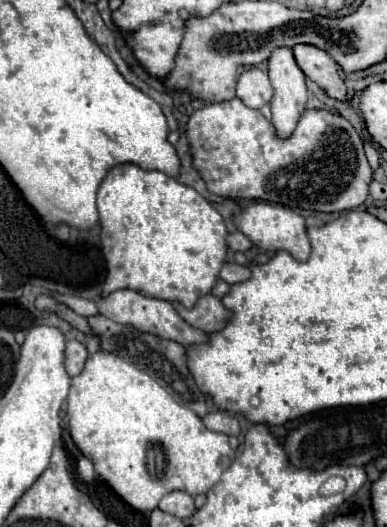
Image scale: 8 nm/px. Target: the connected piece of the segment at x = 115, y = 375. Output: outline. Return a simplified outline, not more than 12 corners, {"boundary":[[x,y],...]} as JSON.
{"boundary":[[97,351],[69,431],[133,509],[207,493],[225,433],[123,357]]}

